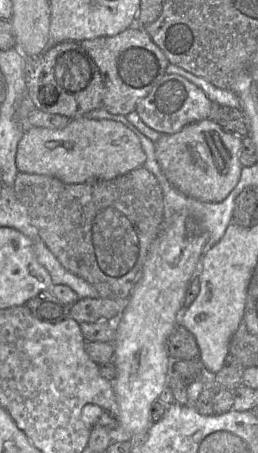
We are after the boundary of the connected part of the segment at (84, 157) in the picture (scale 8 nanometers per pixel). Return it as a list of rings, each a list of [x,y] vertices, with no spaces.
[[[85,116],[71,119],[63,129],[25,129],[16,153],[20,172],[48,175],[67,184],[113,179],[144,166],[145,162],[141,142],[131,129],[115,120],[94,120]]]

